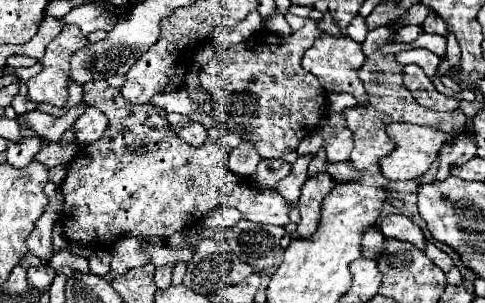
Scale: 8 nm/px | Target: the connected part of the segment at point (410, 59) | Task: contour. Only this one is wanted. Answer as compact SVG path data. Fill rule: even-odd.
M412 49L412 51L400 51L400 53L396 53L396 57L398 57L398 63L402 63L402 65L414 63L414 65L422 67L426 71L426 75L430 77L430 81L434 81L432 71L438 69L440 57L434 55L432 51L428 51L428 49Z

